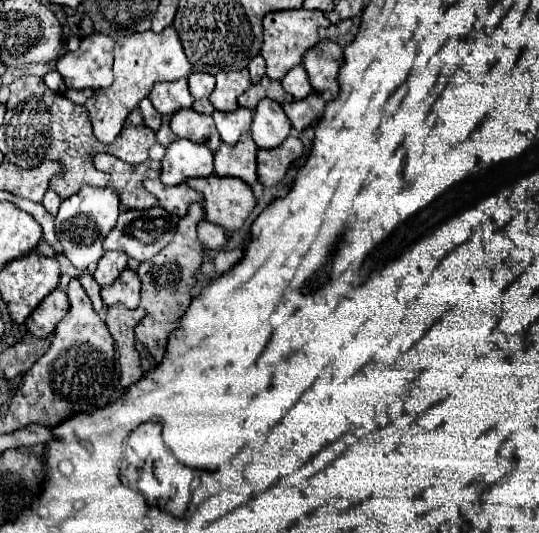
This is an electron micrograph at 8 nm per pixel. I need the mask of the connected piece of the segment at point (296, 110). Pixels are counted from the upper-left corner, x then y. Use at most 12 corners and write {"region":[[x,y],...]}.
{"region":[[324,98],[304,100],[282,104],[292,126],[302,132],[324,112]]}

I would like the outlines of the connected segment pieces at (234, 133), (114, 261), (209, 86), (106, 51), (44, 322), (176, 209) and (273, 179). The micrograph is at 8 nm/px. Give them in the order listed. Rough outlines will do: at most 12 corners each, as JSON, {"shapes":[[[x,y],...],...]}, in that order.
{"shapes":[[[252,110],[212,112],[222,142],[236,144],[250,130]],[[104,252],[94,272],[100,286],[112,284],[126,268],[124,252]],[[192,72],[188,76],[190,94],[208,98],[214,90],[214,76]],[[94,32],[56,70],[68,88],[112,84],[110,36]],[[56,288],[28,316],[26,328],[46,338],[70,308],[64,290]],[[146,180],[144,188],[156,196],[168,214],[184,216],[190,202],[202,194],[186,182],[164,186]],[[288,136],[278,148],[258,150],[258,180],[278,184],[304,146]]]}

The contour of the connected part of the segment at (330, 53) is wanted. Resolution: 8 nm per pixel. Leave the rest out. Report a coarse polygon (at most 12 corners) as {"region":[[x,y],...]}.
{"region":[[320,40],[302,66],[326,102],[338,96],[342,48]]}

